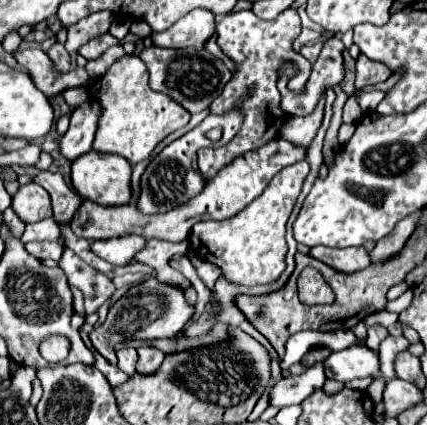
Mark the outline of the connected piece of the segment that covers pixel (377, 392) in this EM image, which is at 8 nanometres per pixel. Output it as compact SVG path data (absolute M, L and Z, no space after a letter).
M379 376L379 378L375 378L373 380L373 384L367 388L367 392L369 392L369 396L371 396L371 400L377 404L379 400L383 400L383 384L385 384L385 380Z

